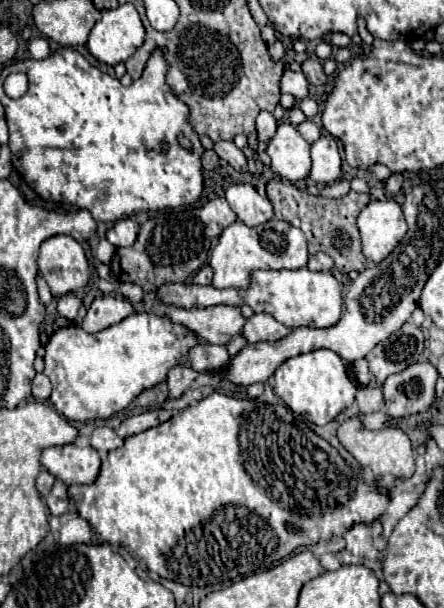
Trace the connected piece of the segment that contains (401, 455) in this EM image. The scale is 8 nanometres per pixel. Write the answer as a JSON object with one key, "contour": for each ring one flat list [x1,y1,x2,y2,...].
{"contour":[[348,418,346,422,340,424,338,428,338,438,342,442,342,446,362,464,368,466,376,476,404,476,410,478,414,474,414,452,412,452,412,444,410,438,406,436,406,432,402,428,398,428,396,424,384,426,380,430,368,430,364,428,364,424,360,424,358,418]]}

